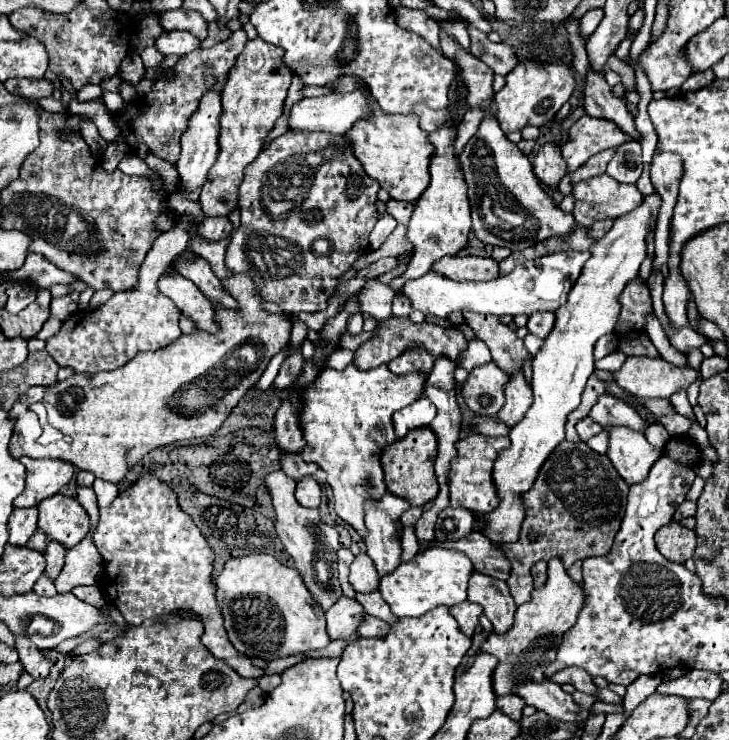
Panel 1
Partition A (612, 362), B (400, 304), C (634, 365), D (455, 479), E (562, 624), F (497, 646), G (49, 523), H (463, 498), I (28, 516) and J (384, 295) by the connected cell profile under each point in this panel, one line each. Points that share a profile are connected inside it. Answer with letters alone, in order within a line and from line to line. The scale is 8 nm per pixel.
A
B
C
D H
E F
G
I
J

